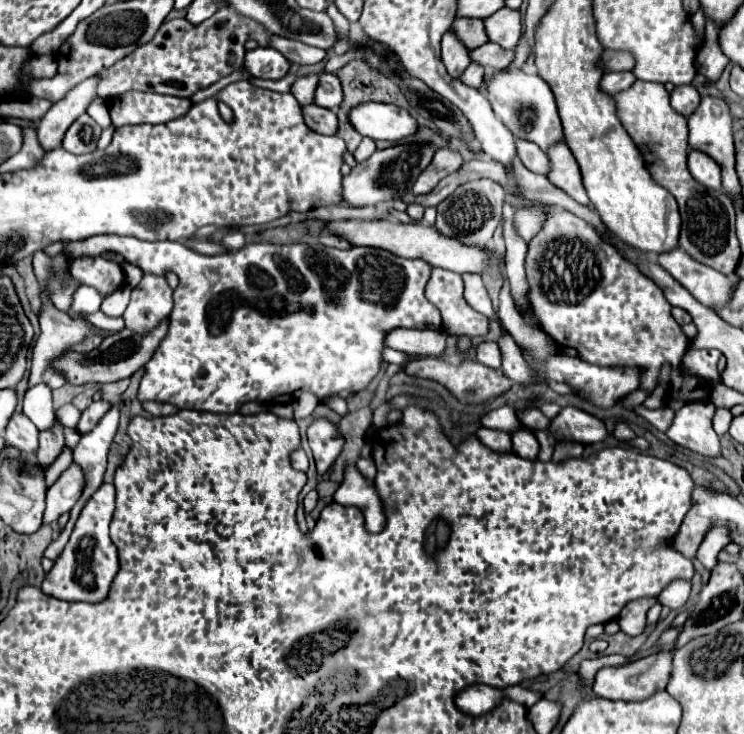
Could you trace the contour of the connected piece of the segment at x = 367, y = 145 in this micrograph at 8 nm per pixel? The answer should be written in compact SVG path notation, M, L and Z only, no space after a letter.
M363 138L361 140L361 144L359 144L359 148L355 150L355 160L357 162L363 162L363 160L367 160L373 152L377 150L377 146L375 146L375 140L371 140L371 138Z

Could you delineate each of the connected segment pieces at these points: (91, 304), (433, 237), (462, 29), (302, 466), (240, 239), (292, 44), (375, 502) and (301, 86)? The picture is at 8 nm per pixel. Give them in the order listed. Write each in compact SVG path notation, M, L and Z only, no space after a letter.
M79 286L79 290L75 290L75 298L71 302L71 312L75 312L75 314L93 314L93 312L99 310L101 302L103 302L103 298L99 296L99 292L95 288Z
M337 220L337 222L327 222L327 230L347 238L349 242L353 242L357 246L383 248L383 250L389 250L389 252L401 256L401 258L423 258L431 266L453 270L457 274L463 274L463 272L483 274L487 270L487 254L483 252L483 248L463 246L459 240L445 238L433 226L427 226L427 224L395 224L389 220L373 220L373 222Z
M455 18L453 22L453 34L469 48L483 46L487 42L485 30L483 30L483 20L473 20L473 18Z
M299 448L299 450L295 450L295 452L291 454L291 464L293 464L293 468L295 468L295 470L307 472L309 462L307 462L307 454L305 454L305 450L303 450L303 448Z
M231 228L221 244L225 246L227 252L235 252L235 250L241 250L245 246L245 236L237 228Z
M271 34L271 46L275 50L279 50L289 62L295 62L295 64L317 64L325 56L325 52L315 46L307 46L303 42L295 42L295 40L287 40L287 38L279 38L275 34Z
M355 466L345 470L345 480L341 482L339 490L335 492L335 502L343 506L357 506L363 510L367 518L369 532L381 532L385 526L385 516L381 508L381 500L375 492L371 480L363 478Z
M307 74L307 76L301 76L293 82L291 94L299 100L299 104L311 104L313 102L317 80L319 80L317 74Z

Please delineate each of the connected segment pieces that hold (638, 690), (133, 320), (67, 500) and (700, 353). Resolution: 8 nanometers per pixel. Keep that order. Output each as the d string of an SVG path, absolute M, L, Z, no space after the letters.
M659 652L641 660L635 660L627 666L617 668L601 668L595 676L593 692L607 700L645 700L657 690L663 690L667 686L667 680L671 676L671 654Z
M145 274L131 294L131 302L123 314L125 326L141 334L155 328L161 320L169 318L173 308L173 290L165 276Z
M73 462L61 476L59 480L47 490L47 508L43 514L43 524L55 522L63 512L71 510L75 502L79 500L81 492L85 486L83 470Z
M689 350L685 354L683 366L687 372L693 372L711 384L719 382L719 370L717 370L717 360L719 360L719 350Z

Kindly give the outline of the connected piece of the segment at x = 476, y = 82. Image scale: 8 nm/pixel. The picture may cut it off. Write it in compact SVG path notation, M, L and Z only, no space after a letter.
M471 62L469 68L461 74L459 80L461 80L463 84L467 84L467 86L481 88L481 86L483 86L483 78L485 78L485 68L479 66L479 64L475 64L475 62Z

